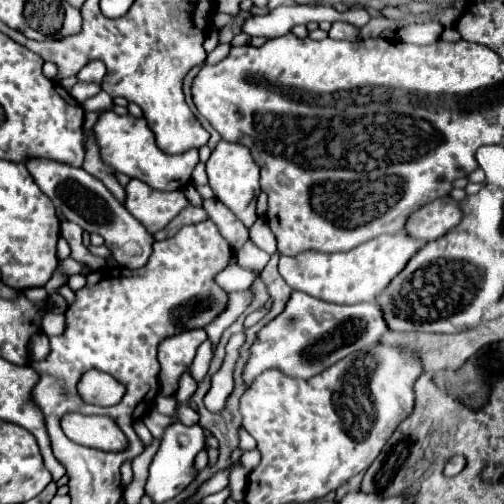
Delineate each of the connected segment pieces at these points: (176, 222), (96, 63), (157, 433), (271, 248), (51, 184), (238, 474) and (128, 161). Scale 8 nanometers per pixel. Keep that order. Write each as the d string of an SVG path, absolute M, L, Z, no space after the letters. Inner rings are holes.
M184 208L174 220L170 220L170 224L166 228L162 228L160 232L154 234L156 240L166 240L166 238L172 238L182 226L186 224L196 224L196 222L202 222L206 220L206 212L202 208Z
M92 60L88 62L80 72L78 72L78 82L94 82L94 84L100 84L102 78L106 74L106 68L100 60Z
M152 412L152 414L148 414L148 416L144 418L144 424L146 424L146 428L152 432L152 436L154 436L156 440L162 440L164 428L166 428L168 424L172 424L174 420L176 420L176 416L162 416L162 414L158 414L158 412Z
M260 216L252 226L250 226L250 240L264 252L274 254L276 252L276 238L272 236L268 222L264 216Z
M26 160L26 168L30 170L38 188L54 202L56 208L62 210L66 220L82 226L86 232L100 234L106 240L106 246L112 250L114 260L124 268L142 268L152 254L154 238L146 232L146 228L130 216L130 212L110 194L110 190L96 176L88 174L84 168L74 168L70 164L58 164L54 160Z
M241 464L236 466L230 474L231 497L236 502L241 502L245 498L246 486L248 486L248 478L246 476L248 474L249 472Z
M104 110L98 116L98 122L94 124L94 138L100 148L100 158L106 166L114 168L116 172L122 172L130 178L142 180L154 190L180 190L190 184L192 170L198 162L198 150L190 148L190 152L182 154L166 154L158 148L154 140L154 132L148 128L144 118L134 116L118 116L112 110Z

